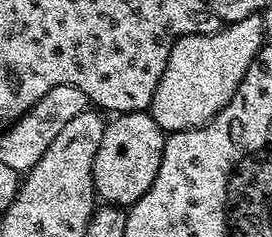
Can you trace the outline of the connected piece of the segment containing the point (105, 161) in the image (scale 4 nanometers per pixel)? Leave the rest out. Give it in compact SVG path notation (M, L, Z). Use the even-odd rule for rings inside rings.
M146 111L120 113L107 120L104 139L100 139L100 151L96 151L94 160L95 194L108 205L129 207L136 204L148 191L148 187L152 187L160 171L166 139L167 134Z

